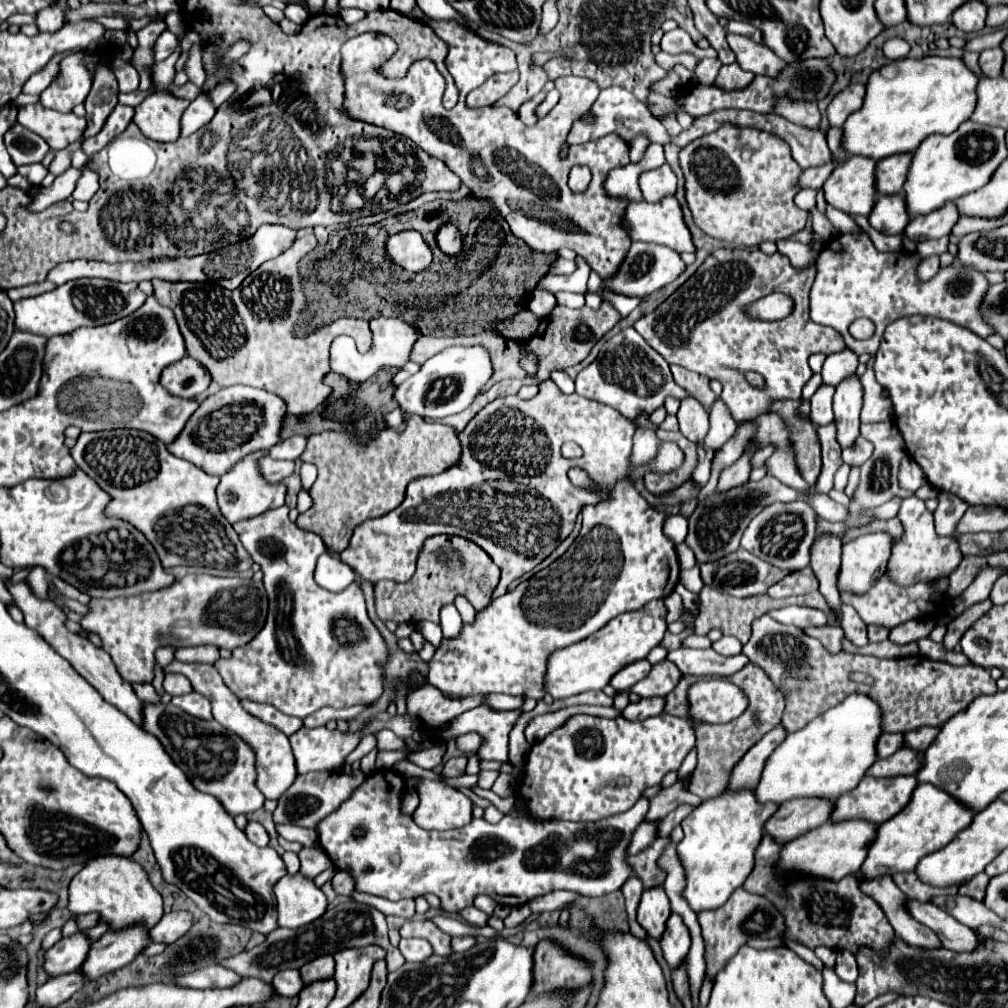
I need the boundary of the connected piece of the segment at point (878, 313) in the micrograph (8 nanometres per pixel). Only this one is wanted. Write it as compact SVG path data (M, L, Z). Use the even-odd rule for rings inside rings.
M837 235L833 241L825 245L825 249L817 257L817 277L811 287L811 319L819 325L829 325L837 329L847 347L853 349L857 355L871 353L875 355L885 327L899 317L905 315L931 315L939 319L947 319L965 327L979 337L987 337L993 333L989 325L979 315L977 305L989 287L987 279L973 267L949 265L941 269L931 281L917 281L915 269L919 265L919 257L907 251L895 253L881 253L873 247L869 235ZM867 317L875 323L873 337L859 341L853 339L849 333L849 325L859 319Z

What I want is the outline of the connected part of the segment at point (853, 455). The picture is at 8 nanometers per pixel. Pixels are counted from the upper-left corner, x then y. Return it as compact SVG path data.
M859 437L859 439L853 443L853 447L843 449L843 463L851 465L851 467L853 467L853 465L863 465L863 463L871 457L871 453L873 453L871 441Z

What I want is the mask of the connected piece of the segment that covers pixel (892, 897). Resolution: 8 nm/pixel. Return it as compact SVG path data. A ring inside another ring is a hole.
M889 875L877 877L871 881L863 881L861 891L875 899L881 909L885 911L889 923L893 925L897 937L905 941L907 945L915 945L921 949L939 949L941 941L931 929L925 929L925 925L917 925L917 921L907 911L907 897L893 885L893 879Z

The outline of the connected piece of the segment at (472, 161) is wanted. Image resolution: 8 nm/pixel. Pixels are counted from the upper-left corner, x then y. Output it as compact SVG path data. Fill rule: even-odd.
M363 33L359 37L349 39L341 47L341 53L349 53L349 79L345 79L345 101L343 101L343 113L349 119L359 119L371 125L385 127L397 135L409 137L417 147L441 159L461 179L461 183L471 189L471 195L475 199L485 199L493 205L493 209L509 223L513 235L523 239L531 251L553 253L561 247L569 247L577 255L585 257L591 269L597 271L603 279L609 277L613 269L617 269L617 265L621 263L621 257L625 257L631 245L629 237L625 237L625 231L621 229L621 213L625 211L627 201L605 197L603 181L613 167L621 167L629 163L629 143L617 133L609 133L597 141L571 145L567 157L561 157L561 147L565 145L565 139L573 121L579 119L583 113L587 113L587 109L593 105L593 101L599 95L599 89L593 81L576 76L555 79L555 89L560 92L559 103L545 117L541 117L533 127L525 127L515 112L508 107L471 108L467 107L465 101L459 101L453 109L445 109L442 106L442 99L438 99L443 95L436 95L436 93L444 93L446 82L431 59L415 61L409 67L403 81L383 79L380 74L381 64L395 53L395 42L390 37L377 35L377 33ZM573 165L587 165L591 169L591 183L583 193L575 193L567 187L567 175Z

